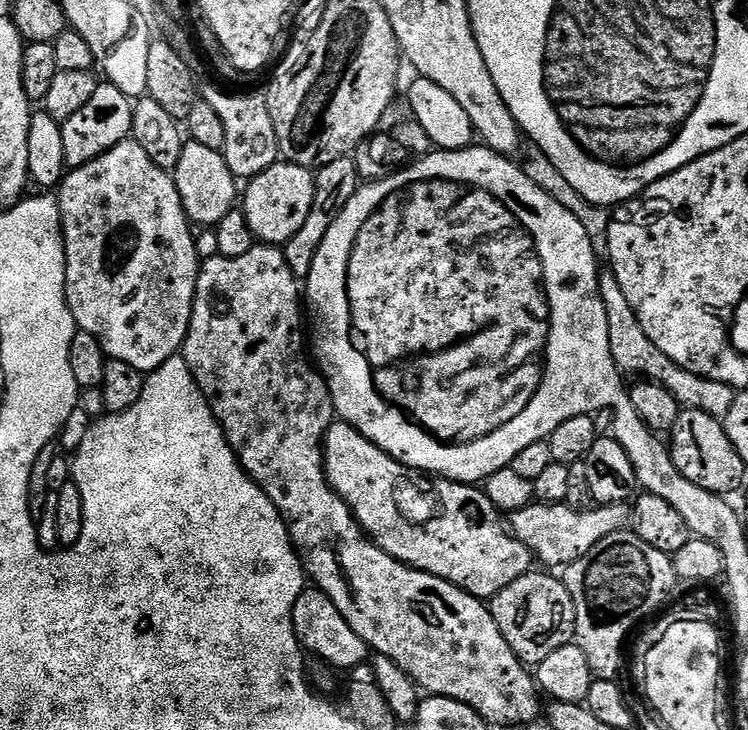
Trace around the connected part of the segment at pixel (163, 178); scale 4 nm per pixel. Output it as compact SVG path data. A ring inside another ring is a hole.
M129 138L123 140L118 146L106 150L106 154L86 162L80 168L71 169L58 185L58 199L61 210L61 230L64 232L66 302L69 304L70 314L76 319L77 329L86 334L94 334L105 356L118 362L126 362L139 372L145 374L153 372L158 366L162 366L162 362L177 355L184 347L202 263L202 256L196 253L196 240L192 237L194 228L182 206L182 198L176 189L175 179L158 166L154 166L146 150L142 150L142 146L138 146L136 140Z

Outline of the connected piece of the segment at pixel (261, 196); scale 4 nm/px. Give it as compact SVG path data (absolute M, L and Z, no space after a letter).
M278 162L270 166L262 174L253 176L247 181L245 190L242 192L242 211L246 222L250 226L253 237L262 244L275 244L283 246L287 244L294 234L298 234L298 229L302 227L302 222L306 222L306 214L310 214L310 206L314 206L314 190L316 189L316 177L313 169L303 168L297 164Z

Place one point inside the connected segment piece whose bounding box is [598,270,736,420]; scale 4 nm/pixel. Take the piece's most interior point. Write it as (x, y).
(630, 346)

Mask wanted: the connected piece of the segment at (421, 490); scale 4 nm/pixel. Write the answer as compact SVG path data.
M333 422L330 426L330 430L324 439L324 475L327 476L334 491L344 499L346 506L352 511L354 518L359 522L360 527L363 528L372 543L377 544L386 554L390 554L396 560L407 564L408 567L442 578L454 586L458 586L462 591L470 593L471 596L476 596L479 600L491 601L492 597L497 596L502 590L506 590L506 586L510 586L510 582L514 582L525 576L527 572L533 571L534 557L532 551L519 538L512 535L509 525L505 521L504 524L500 521L502 519L501 513L492 505L483 487L460 484L457 480L448 480L444 476L419 472L416 468L408 468L404 464L398 463L390 454L386 454L386 450L374 446L374 442L370 442L370 438L363 436L354 426L343 422Z

